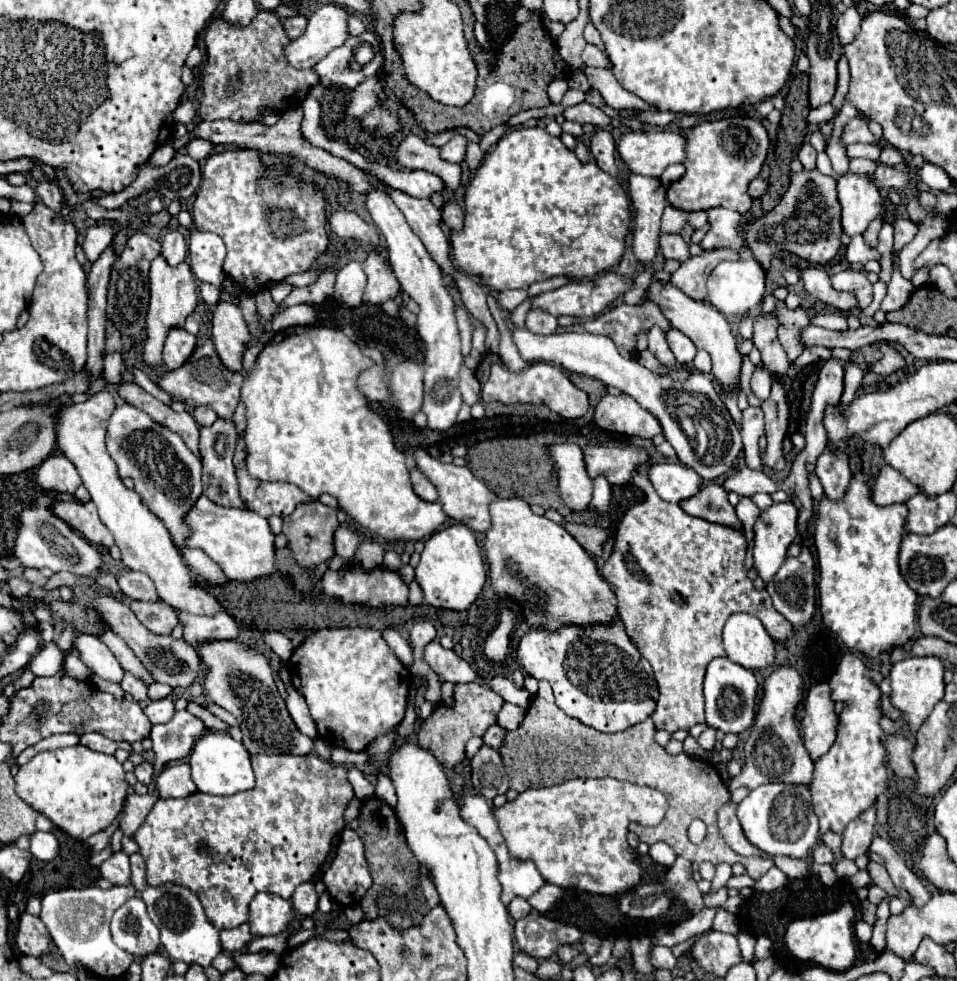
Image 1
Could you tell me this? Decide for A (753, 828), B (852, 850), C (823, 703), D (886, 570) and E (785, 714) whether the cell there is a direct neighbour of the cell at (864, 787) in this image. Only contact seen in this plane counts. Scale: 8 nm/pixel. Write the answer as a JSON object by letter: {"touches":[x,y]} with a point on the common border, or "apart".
{"A":{"touches":[814,814]},"B":{"touches":[856,817]},"C":{"touches":[833,742]},"D":{"touches":[859,653]},"E":{"touches":[812,773]}}

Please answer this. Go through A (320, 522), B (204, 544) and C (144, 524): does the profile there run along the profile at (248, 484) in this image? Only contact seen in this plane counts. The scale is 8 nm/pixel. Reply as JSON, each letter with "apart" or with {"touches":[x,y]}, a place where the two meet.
{"A":{"touches":[296,507]},"B":{"touches":[256,512]},"C":"apart"}

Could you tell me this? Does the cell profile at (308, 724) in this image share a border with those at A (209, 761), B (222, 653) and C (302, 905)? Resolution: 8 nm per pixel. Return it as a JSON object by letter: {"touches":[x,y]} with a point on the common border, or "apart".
{"A":"apart","B":{"touches":[296,725]},"C":"apart"}

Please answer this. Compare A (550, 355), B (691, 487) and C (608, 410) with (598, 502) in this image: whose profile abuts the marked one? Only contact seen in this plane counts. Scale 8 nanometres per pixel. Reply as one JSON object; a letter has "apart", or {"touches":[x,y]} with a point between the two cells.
{"A":"apart","B":"apart","C":"apart"}

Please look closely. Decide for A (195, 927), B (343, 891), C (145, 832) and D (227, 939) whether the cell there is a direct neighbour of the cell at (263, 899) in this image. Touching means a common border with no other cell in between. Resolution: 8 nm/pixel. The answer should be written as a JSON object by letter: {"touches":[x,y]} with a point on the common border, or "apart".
{"A":"apart","B":"apart","C":{"touches":[266,892]},"D":{"touches":[249,930]}}

